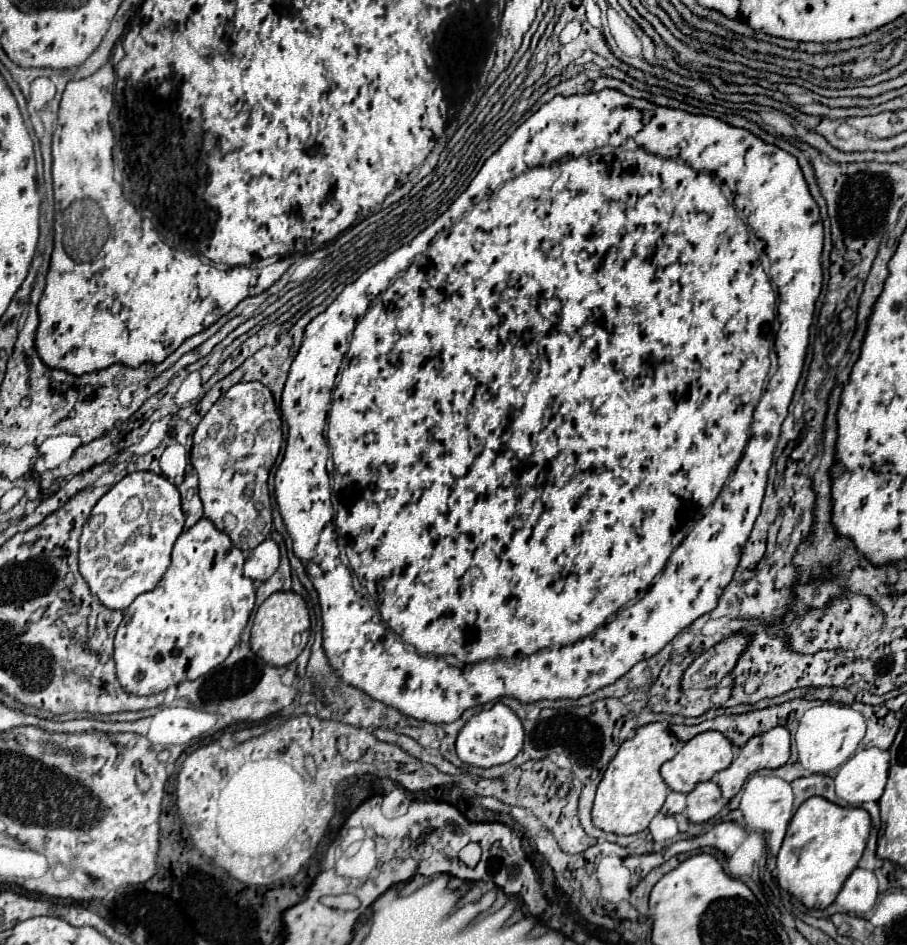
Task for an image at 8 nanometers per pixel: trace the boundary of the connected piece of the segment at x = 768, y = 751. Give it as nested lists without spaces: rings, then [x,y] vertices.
[[[774,727],[764,735],[752,737],[742,749],[734,763],[716,773],[714,781],[718,783],[722,795],[732,799],[744,785],[744,781],[760,769],[778,769],[790,759],[790,733],[786,727]]]

